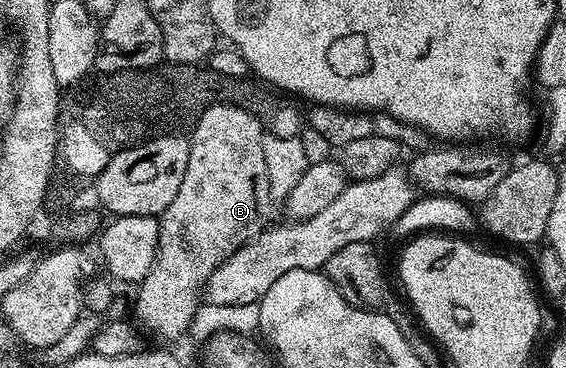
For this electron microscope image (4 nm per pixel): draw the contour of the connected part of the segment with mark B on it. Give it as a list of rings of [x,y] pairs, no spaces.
[[[218,103],[207,109],[189,132],[188,169],[184,169],[184,181],[180,181],[176,197],[172,197],[168,209],[164,209],[158,219],[158,252],[152,269],[137,284],[138,296],[134,299],[137,326],[143,332],[146,330],[152,338],[163,339],[166,342],[163,344],[170,345],[173,339],[189,332],[210,275],[245,243],[257,240],[271,222],[272,200],[268,165],[264,165],[263,134],[262,122],[258,118],[227,103]]]

